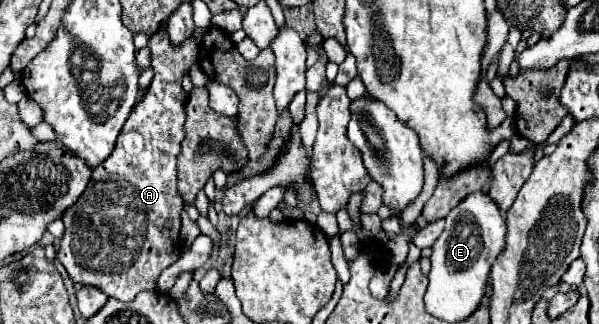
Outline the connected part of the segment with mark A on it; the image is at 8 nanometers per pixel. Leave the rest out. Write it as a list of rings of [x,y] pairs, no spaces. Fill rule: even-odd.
[[[159,29],[155,35],[149,37],[147,47],[151,51],[151,69],[155,77],[147,93],[133,107],[127,123],[123,125],[115,151],[99,167],[93,169],[93,177],[85,193],[77,199],[75,205],[71,205],[65,211],[63,215],[65,235],[61,239],[61,249],[57,253],[57,259],[61,261],[61,265],[67,269],[69,277],[75,283],[95,285],[109,297],[115,297],[125,303],[135,299],[135,295],[145,289],[155,289],[155,283],[161,271],[173,265],[181,255],[179,229],[181,229],[183,199],[177,191],[175,159],[179,155],[181,141],[185,137],[183,123],[185,123],[187,93],[181,89],[181,79],[185,71],[189,71],[191,65],[197,61],[197,41],[195,37],[191,37],[183,41],[179,47],[175,47],[167,39],[167,31]],[[117,205],[125,207],[127,211],[115,213]]]

